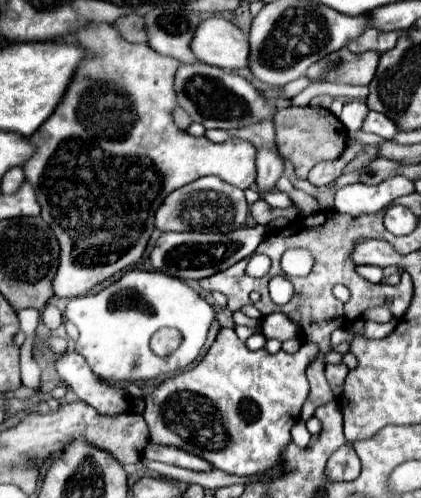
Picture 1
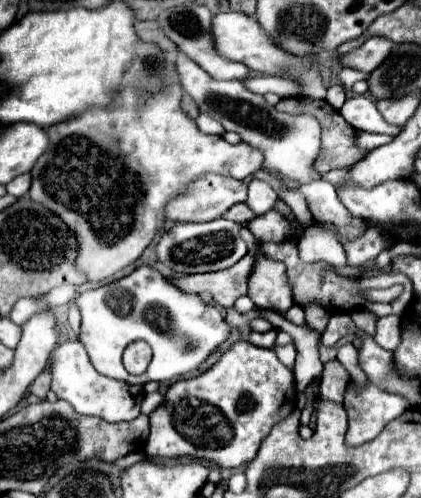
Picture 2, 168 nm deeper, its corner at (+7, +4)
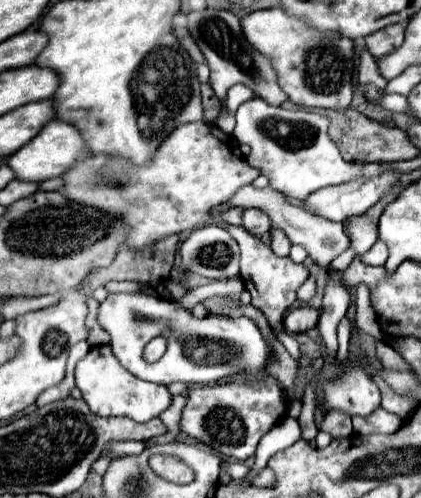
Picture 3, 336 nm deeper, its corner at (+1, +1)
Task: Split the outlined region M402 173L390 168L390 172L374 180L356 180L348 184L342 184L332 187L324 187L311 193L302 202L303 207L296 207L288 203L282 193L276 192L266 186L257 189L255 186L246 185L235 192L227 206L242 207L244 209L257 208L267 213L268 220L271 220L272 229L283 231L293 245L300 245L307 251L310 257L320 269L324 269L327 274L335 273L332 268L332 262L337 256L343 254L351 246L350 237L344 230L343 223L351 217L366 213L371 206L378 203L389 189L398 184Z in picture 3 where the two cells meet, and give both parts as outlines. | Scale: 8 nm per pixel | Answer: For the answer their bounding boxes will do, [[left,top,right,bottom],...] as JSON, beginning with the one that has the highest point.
[[302,168,402,223],[227,185,351,274]]

